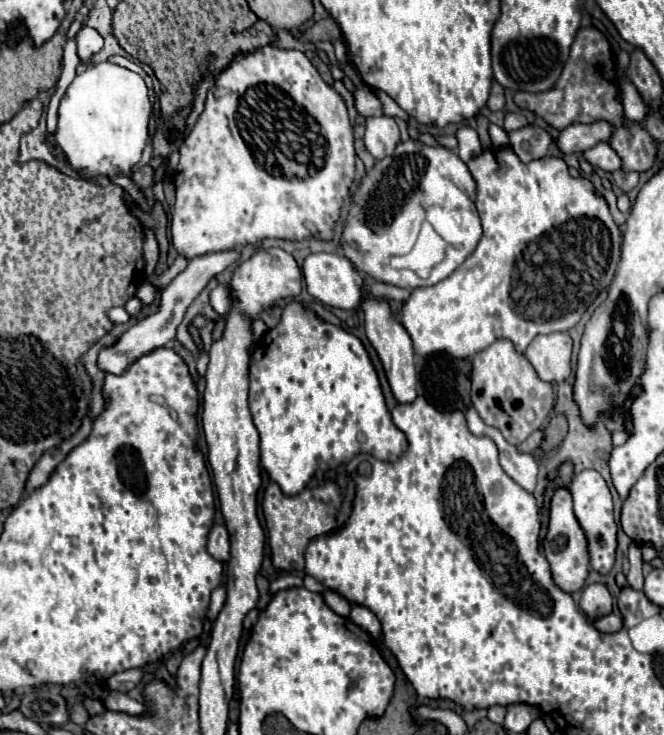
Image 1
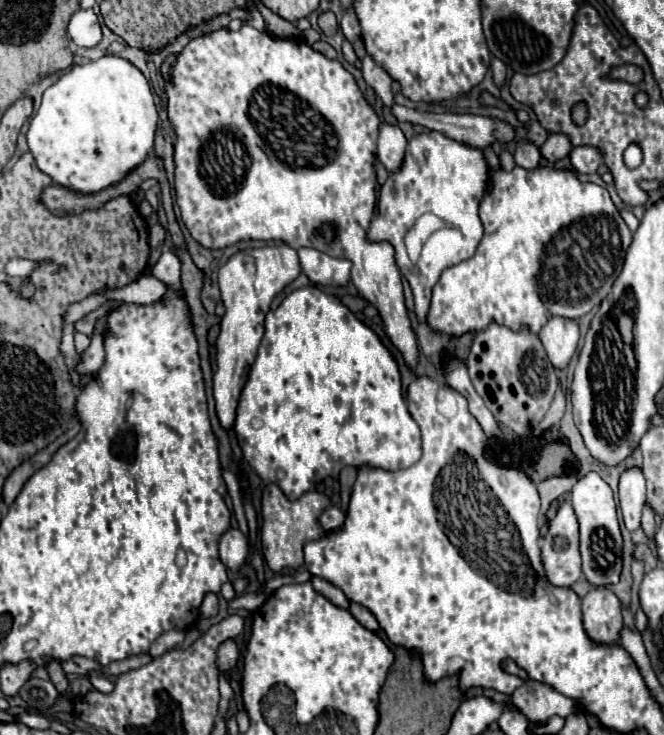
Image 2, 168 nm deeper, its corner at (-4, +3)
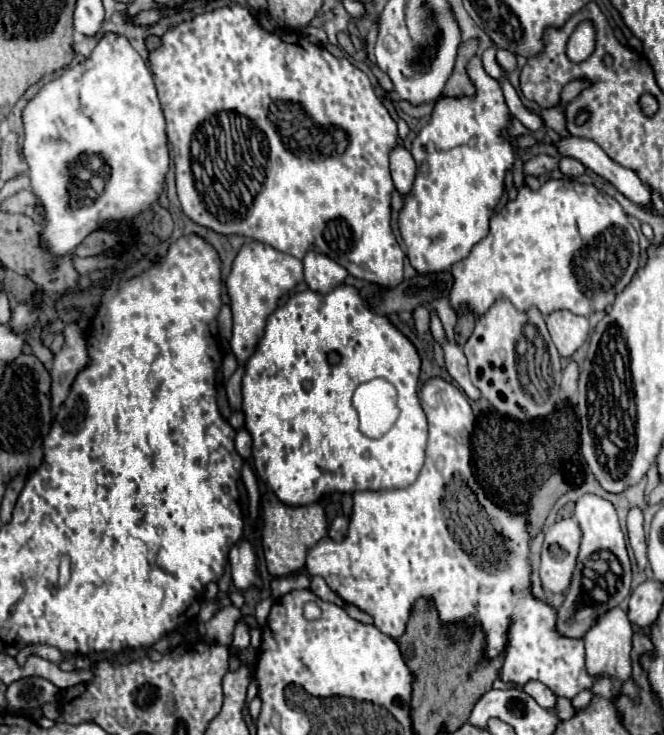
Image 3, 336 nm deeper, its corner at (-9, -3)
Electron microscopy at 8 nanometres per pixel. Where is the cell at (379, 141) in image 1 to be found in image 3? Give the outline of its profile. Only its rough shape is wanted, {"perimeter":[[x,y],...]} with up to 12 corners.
{"perimeter":[[406,147],[390,151],[394,187],[402,195],[412,189],[416,161]]}

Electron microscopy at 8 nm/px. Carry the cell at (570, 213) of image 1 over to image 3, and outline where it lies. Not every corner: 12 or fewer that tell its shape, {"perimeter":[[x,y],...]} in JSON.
{"perimeter":[[550,179],[452,265],[450,307],[588,317],[634,277],[614,197]]}

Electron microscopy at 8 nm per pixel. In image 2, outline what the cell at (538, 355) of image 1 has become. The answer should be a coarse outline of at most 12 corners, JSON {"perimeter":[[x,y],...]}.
{"perimeter":[[551,317],[539,337],[565,369],[579,343],[575,319]]}

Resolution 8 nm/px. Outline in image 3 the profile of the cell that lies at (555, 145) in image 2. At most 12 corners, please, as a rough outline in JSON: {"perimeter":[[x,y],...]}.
{"perimeter":[[536,155],[524,163],[524,175],[544,175],[558,169],[558,157]]}

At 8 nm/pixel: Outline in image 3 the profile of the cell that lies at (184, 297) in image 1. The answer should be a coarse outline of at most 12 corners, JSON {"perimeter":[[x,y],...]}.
{"perimeter":[[70,323],[52,363],[54,411],[90,363],[84,333]]}

